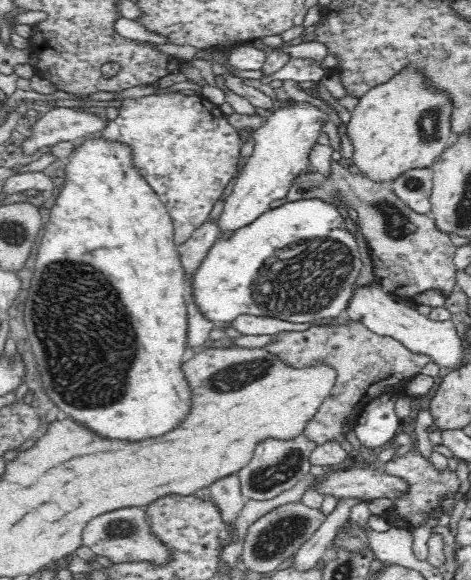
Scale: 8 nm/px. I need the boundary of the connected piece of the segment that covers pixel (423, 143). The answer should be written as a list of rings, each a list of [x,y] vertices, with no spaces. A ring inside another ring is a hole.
[[[402,68],[394,73],[390,80],[371,88],[360,97],[358,106],[351,112],[347,124],[347,134],[353,144],[353,161],[364,172],[364,176],[381,183],[388,183],[402,172],[411,168],[430,167],[438,155],[455,138],[452,132],[452,114],[454,101],[446,90],[438,90],[432,86],[428,75],[418,68]]]

